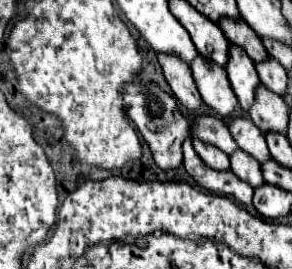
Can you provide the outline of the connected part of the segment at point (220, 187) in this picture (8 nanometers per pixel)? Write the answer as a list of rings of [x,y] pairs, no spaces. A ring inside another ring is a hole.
[[[188,139],[184,141],[182,147],[184,147],[184,167],[200,187],[204,187],[212,193],[230,195],[242,205],[252,203],[254,189],[248,187],[246,181],[238,179],[232,171],[216,171],[212,167],[206,167],[206,163],[196,155],[196,151],[192,149],[192,143],[188,143]]]

